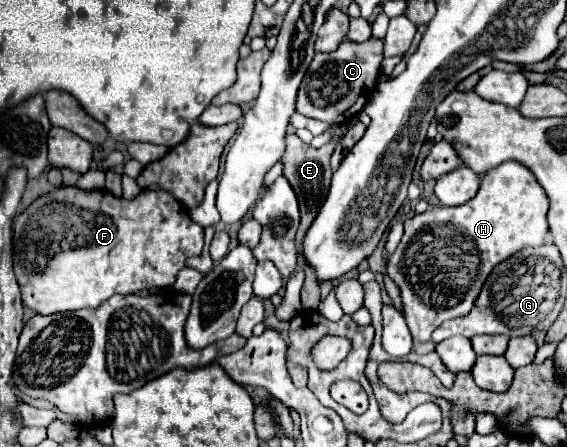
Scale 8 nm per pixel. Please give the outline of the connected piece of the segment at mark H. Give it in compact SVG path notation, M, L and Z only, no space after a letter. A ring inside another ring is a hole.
M516 161L502 163L500 167L490 169L482 181L480 189L474 199L460 207L430 207L428 211L408 217L404 221L404 237L396 251L388 259L388 277L398 285L400 299L402 299L402 315L410 327L410 333L414 339L426 343L432 337L432 331L440 327L446 319L456 319L466 315L480 293L480 287L496 267L496 263L502 263L508 259L508 255L514 255L516 251L524 247L542 245L548 233L548 197L532 171L524 169L524 165ZM436 225L452 225L450 235L454 239L438 239L436 237Z

